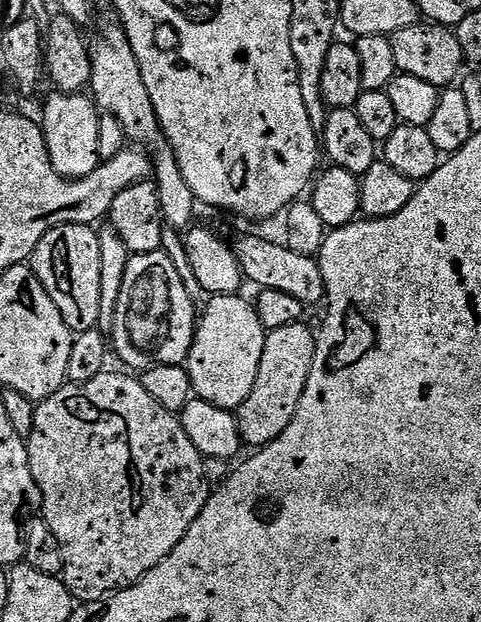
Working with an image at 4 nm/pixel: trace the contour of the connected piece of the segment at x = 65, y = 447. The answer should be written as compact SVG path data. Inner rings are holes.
M104 372L95 376L94 379L87 380L86 383L67 384L59 392L55 392L55 396L40 402L35 412L35 428L31 428L31 436L27 440L31 476L35 476L37 487L41 493L39 510L45 523L51 528L51 532L55 532L55 537L59 539L59 548L63 548L65 587L81 604L101 602L109 595L133 586L147 572L151 572L151 568L158 566L175 548L175 544L179 544L179 540L183 540L183 536L187 536L187 528L191 528L191 524L195 524L199 512L203 512L211 493L209 478L205 475L206 459L201 457L199 448L195 448L195 444L191 444L187 432L183 432L180 417L167 412L167 408L163 408L163 404L156 402L147 393L147 388L143 388L140 377L129 372L124 373Z

